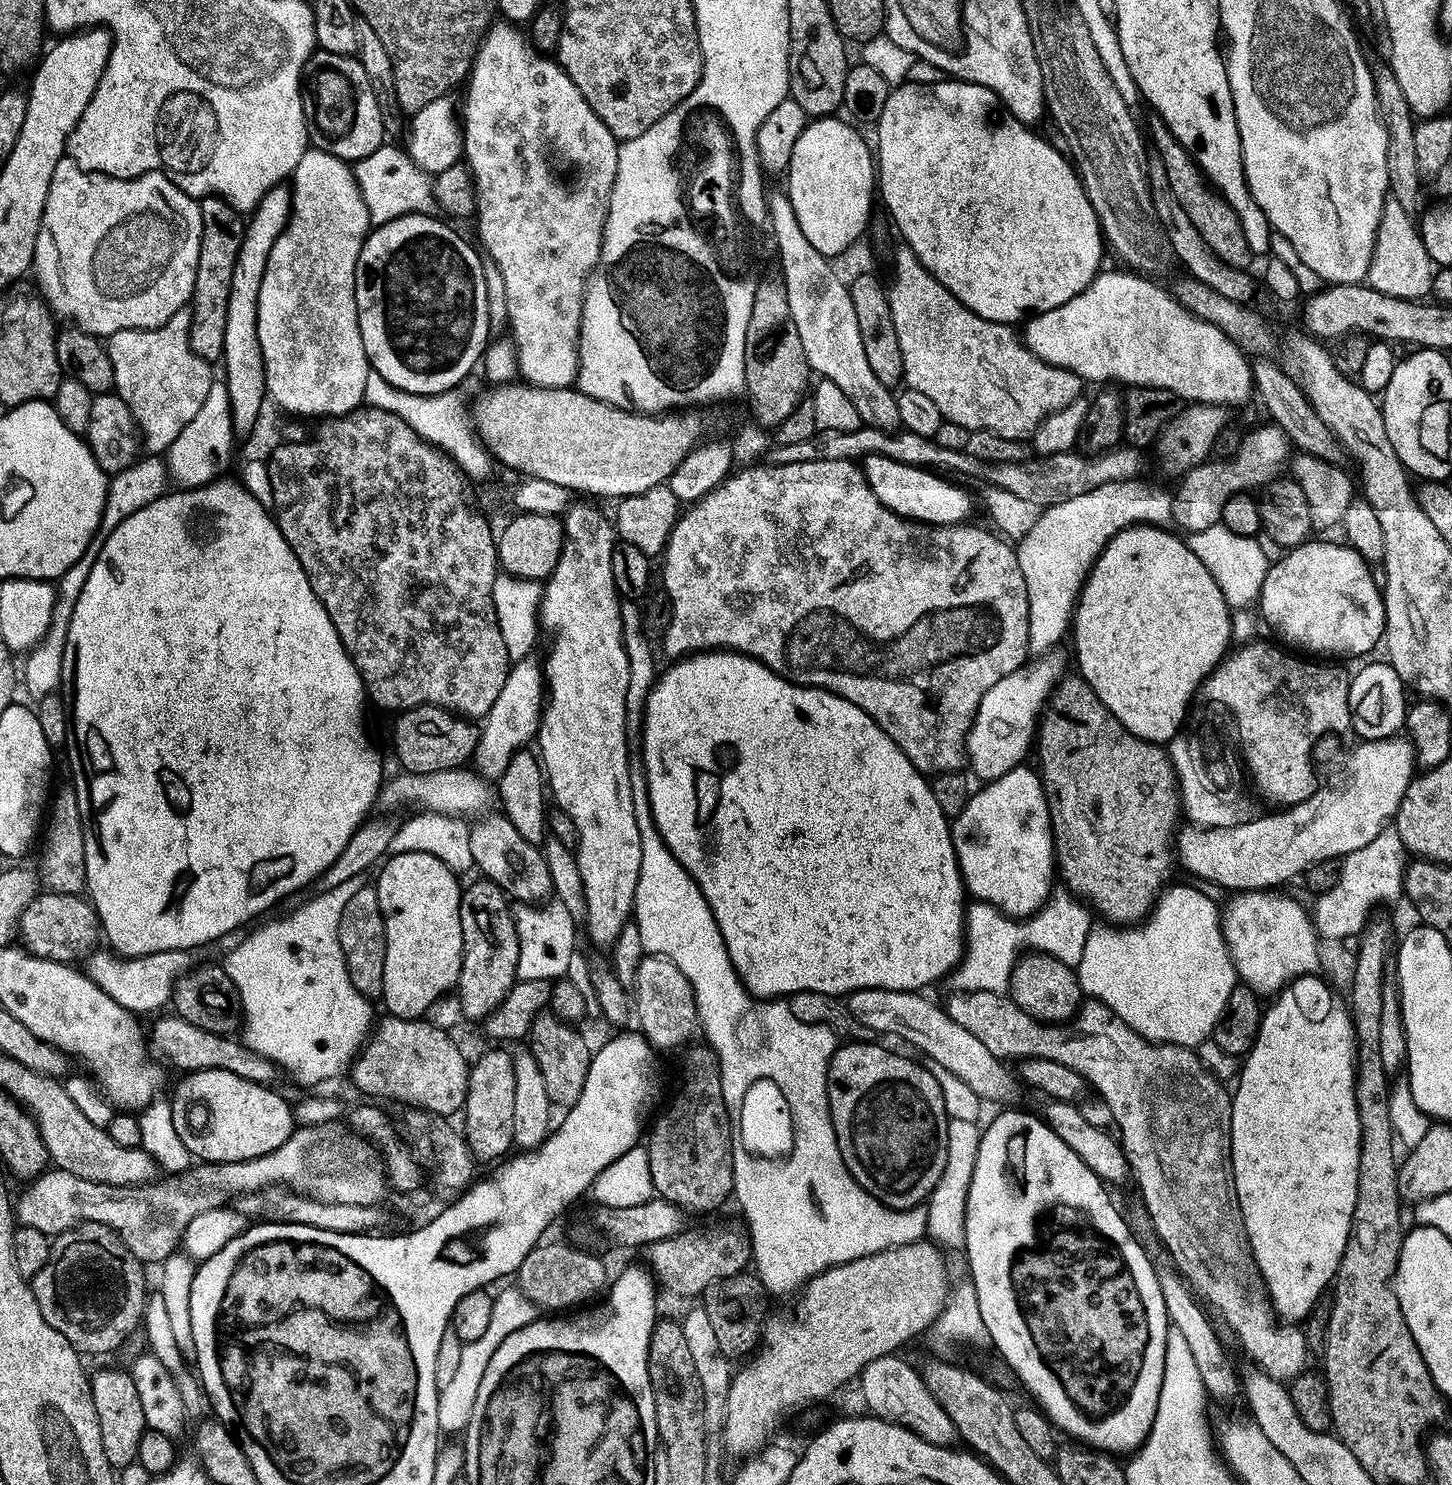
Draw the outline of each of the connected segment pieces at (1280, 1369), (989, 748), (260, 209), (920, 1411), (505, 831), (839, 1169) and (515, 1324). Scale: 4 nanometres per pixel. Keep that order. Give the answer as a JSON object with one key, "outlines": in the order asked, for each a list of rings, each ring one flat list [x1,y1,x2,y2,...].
{"outlines":[[[964,992,952,996,946,1003,950,1018,963,1029,970,1030,990,1054,1005,1062,1038,1057,1062,1062,1062,1066,1070,1066,1070,1070,1083,1076,1091,1087,1092,1084,1096,1087,1095,1095,1110,1108,1115,1131,1120,1131,1118,1141,1129,1162,1131,1177,1140,1187,1152,1228,1168,1247,1171,1261,1186,1277,1192,1292,1228,1323,1229,1330,1259,1371,1281,1382,1291,1381,1305,1371,1309,1347,1305,1333,1291,1323,1278,1322,1244,1229,1232,1173,1232,1097,1222,1081,1200,1061,1199,1055,1177,1044,1152,1043,1116,1016,1110,1006,1091,998,1081,1003,1075,1019,1061,1026,1035,1020,1004,992]],[[1053,650,1037,655,1036,661,1025,663,1024,667,1004,676,986,690,966,741,967,767,972,767,971,775,976,775,980,782,1002,778,1002,774,1021,767,1027,761,1024,759,1028,751,1033,751,1040,717,1066,672,1064,660,1058,653]],[[281,183,260,200,247,221,242,246,234,262,234,274,228,291,226,310,226,334,224,335,224,376,222,383,230,394,232,426,237,437,244,436,256,428,256,419,266,404,266,370,262,358,262,346,258,342,258,290,262,290,262,274,270,258,274,242,283,234,292,214,292,190]],[[893,1354,874,1358,874,1362,860,1371,858,1385,860,1384,860,1392,864,1395,864,1404,868,1407,865,1409,877,1420,902,1426,939,1448,955,1445,958,1437,954,1422,950,1422,950,1414,942,1410,938,1398,934,1398,919,1371,915,1367,912,1369,902,1357,903,1355]],[[503,813,493,814,477,819,470,826,470,854,473,865,480,868,479,873,485,879,494,881,511,899,516,898,515,901,522,904,545,901,553,893,553,884,543,851,537,845,526,841]],[[624,600,620,605,620,617,624,649,630,662,630,686,626,690,630,786,634,798,634,818,638,818,638,834,642,841,642,865,638,890,635,891,634,921,640,930,645,951,649,955,659,955,674,962,691,982,703,1035,706,1034,709,1047,719,1059,723,1101,726,1102,728,1117,732,1122,734,1200,740,1203,740,1208,748,1219,746,1228,750,1233,754,1268,756,1264,755,1275,764,1285,765,1293,772,1295,773,1292,776,1296,784,1296,787,1292,796,1294,812,1277,828,1268,881,1252,901,1242,925,1239,924,1227,929,1232,929,1239,941,1249,963,1251,966,1202,982,1135,981,1127,973,1123,980,1116,980,1096,952,1072,935,1065,934,1074,943,1092,943,1105,946,1106,949,1121,946,1166,926,1207,917,1206,907,1210,887,1208,869,1192,862,1190,862,1186,858,1186,842,1162,828,1109,828,1061,838,1047,836,1033,827,1024,799,1021,785,1001,755,997,748,991,730,962,725,940,700,887,670,854,656,828,646,786,644,711,648,696,658,679,658,667,652,657,653,641,643,632,641,605,635,600]],[[518,1287,504,1288,494,1296,494,1311,490,1314,490,1326,474,1342,464,1345,462,1358,459,1359,459,1367,451,1378,451,1383,440,1389,438,1398,438,1426,441,1433,461,1433,467,1429,470,1422,470,1414,474,1410,474,1398,478,1398,478,1386,482,1386,482,1374,486,1374,486,1366,490,1358,494,1358,494,1350,514,1330,522,1330,522,1326,532,1323,537,1319,538,1308,527,1299]]]}

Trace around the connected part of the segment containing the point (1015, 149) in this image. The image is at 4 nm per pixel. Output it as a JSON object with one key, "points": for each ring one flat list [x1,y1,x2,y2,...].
{"points":[[943,78,943,79,941,79,941,80,939,80,939,81,937,81,937,82,936,82,936,83,934,83,934,84,915,84,915,83,909,83,909,82,905,82,905,83,903,83,903,84,901,84,901,85,899,85,899,86,896,86,896,87,893,87,893,88,892,88,892,89,891,89,891,91,889,91,889,94,888,94,888,101,887,101,887,102,886,102,886,110,882,110,882,114,881,114,881,115,880,115,880,119,879,119,879,120,877,120,877,121,876,121,876,123,875,123,875,125,874,125,874,131,876,131,876,144,875,144,875,140,874,140,874,148,875,148,875,151,876,151,876,152,877,152,877,153,878,153,878,196,879,196,879,199,881,199,881,198,882,198,882,199,884,199,884,204,885,204,885,206,886,206,886,207,888,207,888,212,889,212,889,214,890,214,890,215,892,215,892,220,893,220,893,221,892,221,892,220,891,220,891,223,892,223,892,224,893,224,893,225,894,225,894,228,895,228,895,224,894,224,894,223,896,223,896,228,897,228,897,230,898,230,898,231,900,231,900,236,901,236,901,238,902,238,902,239,904,239,904,240,901,240,901,241,903,241,903,243,904,243,904,244,905,244,905,245,907,245,907,247,910,247,910,248,912,248,912,249,913,249,913,250,914,250,914,254,915,254,915,255,916,255,916,257,917,257,917,258,919,258,919,260,920,260,920,264,921,264,921,265,922,265,922,267,923,267,923,268,925,268,925,269,926,269,926,271,927,271,927,272,931,272,931,274,932,274,932,277,933,277,933,278,934,278,934,279,935,279,935,280,937,280,937,281,938,281,938,282,942,282,942,286,946,286,946,290,950,290,950,294,954,294,954,298,958,298,958,299,959,299,959,300,960,300,960,301,962,301,962,303,964,303,964,305,966,305,966,306,967,306,967,307,968,307,968,308,969,308,969,309,970,309,970,311,971,311,971,312,973,312,973,313,974,313,974,314,978,314,978,315,979,315,979,316,981,316,981,317,982,317,982,318,986,318,986,319,987,319,987,320,993,320,993,321,994,321,994,322,995,322,995,324,1006,324,1006,325,1009,325,1009,326,1012,326,1012,325,1015,325,1015,324,1016,324,1016,323,1017,323,1017,322,1016,322,1016,321,1015,321,1015,320,1020,320,1020,319,1021,319,1021,320,1020,320,1020,321,1023,321,1023,320,1024,320,1024,319,1025,319,1025,317,1027,317,1027,316,1028,316,1028,315,1029,315,1029,314,1035,314,1035,313,1037,313,1037,312,1045,312,1045,311,1046,311,1046,310,1054,310,1054,306,1062,306,1062,302,1070,302,1070,298,1074,298,1074,297,1075,297,1075,296,1077,296,1077,294,1079,294,1079,292,1081,292,1081,290,1083,290,1083,289,1084,289,1084,288,1085,288,1085,286,1087,286,1087,285,1088,285,1088,283,1089,283,1089,282,1091,282,1091,281,1092,281,1092,280,1093,280,1093,278,1095,278,1095,277,1096,277,1096,274,1097,274,1097,272,1099,272,1099,271,1101,271,1101,268,1102,268,1102,264,1100,264,1100,259,1102,259,1102,258,1103,258,1103,256,1104,256,1104,248,1105,248,1105,252,1106,252,1106,241,1105,241,1105,239,1104,239,1104,237,1103,237,1103,235,1102,235,1102,233,1101,233,1101,231,1100,231,1100,219,1098,219,1098,218,1097,218,1097,217,1096,217,1096,211,1095,211,1095,210,1094,210,1094,206,1093,206,1093,205,1092,205,1092,203,1091,203,1091,202,1090,202,1090,198,1089,198,1089,197,1088,197,1088,195,1087,195,1087,194,1086,194,1086,190,1085,190,1085,189,1084,189,1084,184,1083,184,1083,182,1082,182,1082,181,1081,181,1081,180,1080,180,1080,173,1079,173,1079,172,1077,172,1077,171,1076,171,1076,169,1075,169,1075,167,1074,167,1074,164,1073,164,1073,161,1072,161,1072,160,1071,160,1071,159,1069,159,1069,157,1068,157,1068,156,1067,156,1067,155,1065,155,1065,153,1064,153,1064,152,1063,152,1063,151,1061,151,1061,152,1062,152,1062,153,1060,153,1060,152,1059,152,1059,150,1058,150,1058,149,1056,149,1056,148,1055,148,1055,146,1054,146,1054,145,1052,145,1052,144,1047,144,1047,142,1046,142,1046,141,1044,141,1044,140,1043,140,1043,138,1042,138,1042,137,1040,137,1040,136,1035,136,1035,134,1034,134,1034,133,1032,133,1032,132,1035,132,1035,131,1033,131,1033,129,1032,129,1032,128,1031,128,1031,127,1029,127,1029,125,1027,125,1027,124,1022,124,1022,123,1020,123,1020,121,1019,121,1019,120,1017,120,1017,119,1015,119,1015,118,1007,118,1007,119,1008,119,1008,120,995,120,995,118,994,118,994,117,992,117,992,115,994,115,994,114,995,114,995,112,996,112,996,108,997,108,997,109,998,109,998,101,997,101,997,98,996,98,996,96,995,96,995,95,994,95,994,93,993,93,993,92,992,92,992,91,990,91,990,90,989,90,989,89,988,89,988,88,983,88,983,86,981,86,981,85,980,85,980,84,970,84,970,83,968,83,968,81,967,81,967,80,958,80,958,79,955,79,955,78]]}

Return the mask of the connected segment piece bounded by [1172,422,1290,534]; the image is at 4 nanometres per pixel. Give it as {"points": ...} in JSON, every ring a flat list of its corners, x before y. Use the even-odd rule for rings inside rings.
{"points":[[1264,422,1261,428,1256,428,1253,432,1245,431,1240,449,1234,456,1209,458,1179,477,1180,485,1174,488,1172,498,1172,520,1180,523,1188,534,1221,523,1220,515,1231,496,1259,489,1268,481,1277,479,1283,473,1280,472,1283,468,1285,471,1288,457,1284,454,1284,447,1289,447,1289,444,1288,435,1271,422]]}

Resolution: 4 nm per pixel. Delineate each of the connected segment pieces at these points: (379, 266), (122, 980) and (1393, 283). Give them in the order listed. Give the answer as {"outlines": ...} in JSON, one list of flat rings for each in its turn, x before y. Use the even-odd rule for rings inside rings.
{"outlines":[[[414,213,402,216,394,221,373,227,364,237,364,245,358,258,356,267,356,305,358,306,358,326,362,334,362,346,366,350,371,371,376,372,381,381,397,387,398,390,408,391,410,394,437,395,450,391,467,376,473,375,472,368,481,363,486,347,490,343,487,318,486,281,482,276,481,253,471,248,454,229,443,224,435,215]],[[96,950,87,957,86,975,95,982,99,988,114,1002,127,1009,133,1014,140,1012,159,1013,160,1007,167,1005,172,999,172,987,183,972,190,967,188,961,189,953,181,950,179,952,151,952,145,956,129,956,127,958,117,954,115,951,100,952]],[[1388,197,1384,201,1382,218,1376,231,1375,248,1366,277,1368,286,1387,296,1417,301,1431,293,1435,273,1434,263,1424,248,1413,215,1406,212,1396,198]]]}

